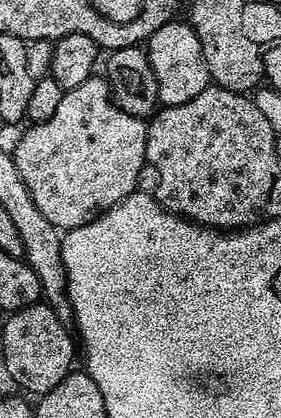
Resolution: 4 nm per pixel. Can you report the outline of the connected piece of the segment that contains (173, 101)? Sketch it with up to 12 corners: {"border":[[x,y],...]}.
{"border":[[175,17],[144,44],[162,107],[212,83],[200,37]]}

